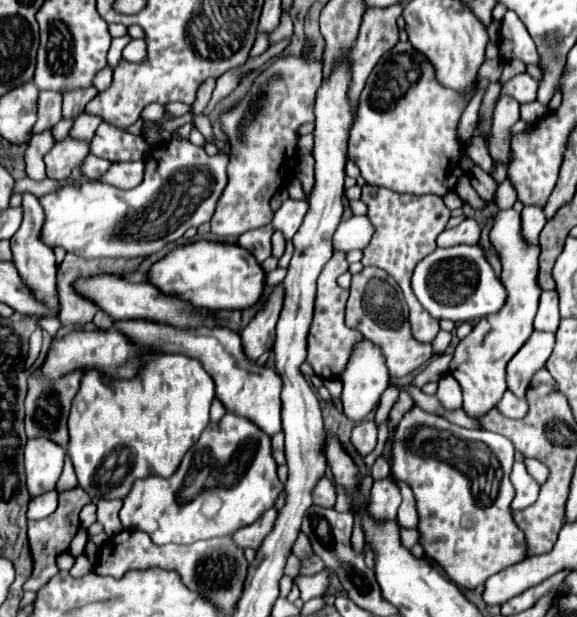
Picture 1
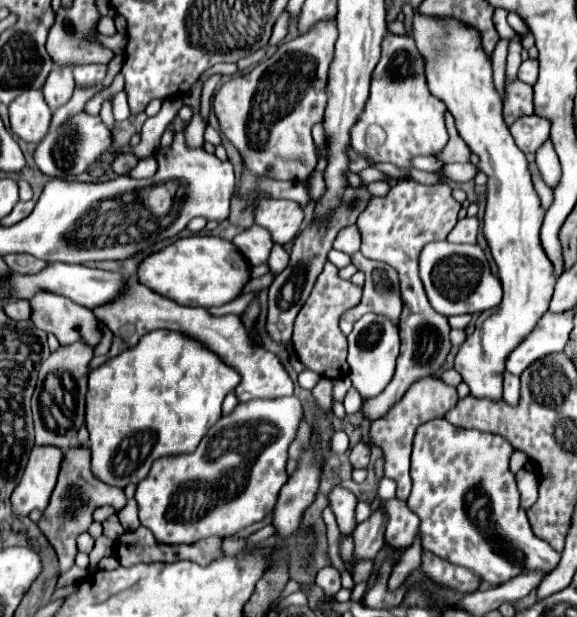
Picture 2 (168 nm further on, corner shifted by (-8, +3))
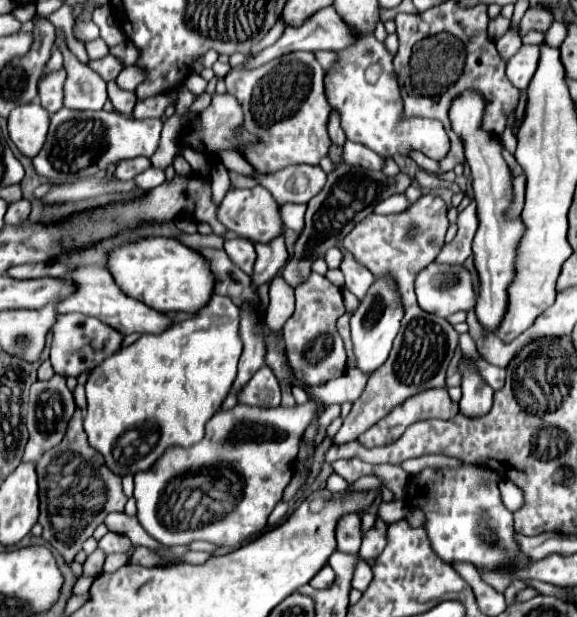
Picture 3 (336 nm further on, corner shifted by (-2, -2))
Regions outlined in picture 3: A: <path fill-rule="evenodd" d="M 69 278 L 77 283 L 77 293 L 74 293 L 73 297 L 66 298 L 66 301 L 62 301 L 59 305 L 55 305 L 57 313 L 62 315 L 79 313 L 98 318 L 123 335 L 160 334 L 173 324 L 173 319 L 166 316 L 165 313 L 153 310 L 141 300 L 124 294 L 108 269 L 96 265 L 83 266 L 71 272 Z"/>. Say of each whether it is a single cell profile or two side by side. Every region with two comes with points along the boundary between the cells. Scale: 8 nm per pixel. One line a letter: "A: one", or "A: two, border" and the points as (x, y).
A: one

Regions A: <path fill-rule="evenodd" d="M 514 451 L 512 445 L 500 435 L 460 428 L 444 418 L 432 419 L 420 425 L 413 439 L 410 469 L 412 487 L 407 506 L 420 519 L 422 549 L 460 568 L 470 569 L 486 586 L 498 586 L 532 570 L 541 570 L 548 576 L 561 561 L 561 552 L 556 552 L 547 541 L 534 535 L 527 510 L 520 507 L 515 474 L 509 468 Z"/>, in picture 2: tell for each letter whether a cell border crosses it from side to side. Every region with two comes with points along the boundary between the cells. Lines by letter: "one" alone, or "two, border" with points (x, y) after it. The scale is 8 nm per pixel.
A: one

